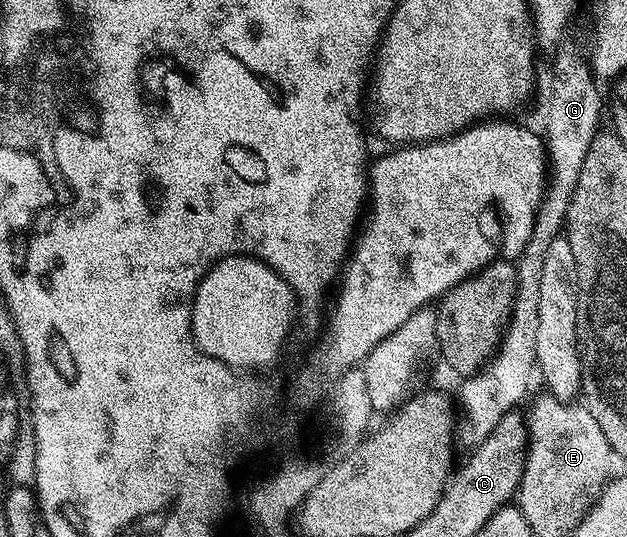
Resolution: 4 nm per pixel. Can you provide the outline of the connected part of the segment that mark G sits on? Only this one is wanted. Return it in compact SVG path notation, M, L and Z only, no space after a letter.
M565 44L563 47L557 48L555 50L556 58L552 61L552 90L548 93L548 118L544 121L543 132L546 134L546 184L544 187L544 192L541 194L540 207L536 212L534 227L531 229L530 239L527 240L526 247L520 253L516 261L516 293L515 301L512 304L512 313L508 319L508 325L504 331L501 341L497 346L497 350L494 352L491 360L483 366L478 372L469 374L463 381L465 381L460 389L460 401L458 397L458 403L462 405L462 413L465 417L464 419L464 431L462 433L462 439L464 442L468 443L470 447L474 447L481 443L487 435L490 434L492 429L496 427L497 423L502 419L504 414L513 412L517 407L518 403L525 397L530 383L536 371L536 353L537 353L537 335L538 335L538 310L539 310L539 292L541 290L542 283L542 272L543 264L546 263L546 254L550 249L550 244L553 243L554 239L561 236L565 225L567 224L568 218L568 208L570 207L570 199L574 195L574 187L578 187L578 175L582 171L582 159L586 159L586 151L590 151L590 143L597 135L598 130L601 128L600 125L600 89L596 84L598 84L597 78L594 76L589 64L587 56L582 52L579 53L574 46Z

